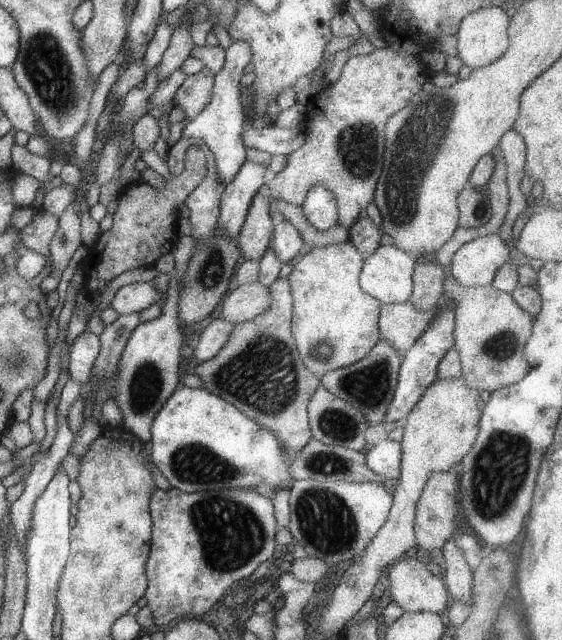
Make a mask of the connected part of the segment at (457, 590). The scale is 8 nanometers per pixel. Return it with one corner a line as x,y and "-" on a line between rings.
448,539
441,552
447,554
443,572
440,574
445,582
447,593
451,596
453,602
463,602
471,605
472,602
472,569
461,554
461,550
455,546
452,539

